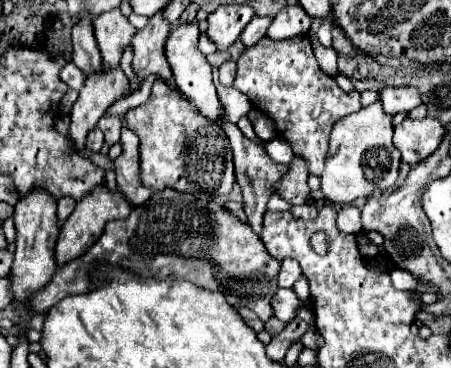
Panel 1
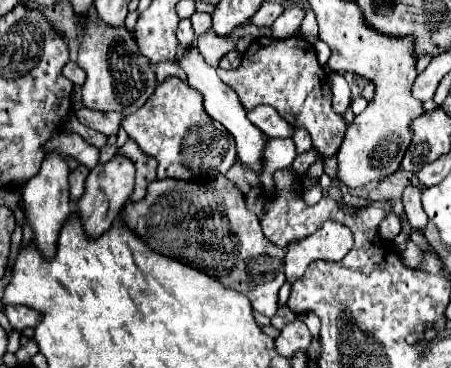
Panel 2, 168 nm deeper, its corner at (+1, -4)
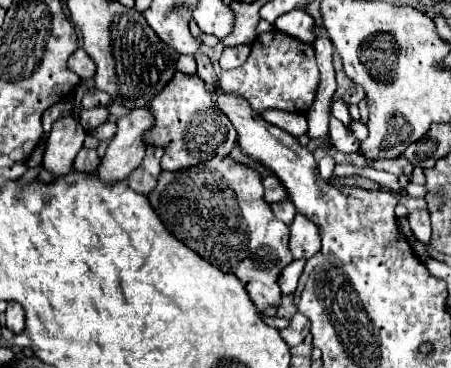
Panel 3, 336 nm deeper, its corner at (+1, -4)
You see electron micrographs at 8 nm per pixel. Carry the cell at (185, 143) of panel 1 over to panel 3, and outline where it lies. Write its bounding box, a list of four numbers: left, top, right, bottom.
[145,72,237,170]

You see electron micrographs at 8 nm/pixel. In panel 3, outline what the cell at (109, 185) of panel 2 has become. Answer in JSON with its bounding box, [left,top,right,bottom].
[97,106,153,182]

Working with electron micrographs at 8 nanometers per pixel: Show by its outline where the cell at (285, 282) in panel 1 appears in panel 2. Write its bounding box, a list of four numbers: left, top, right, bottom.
[285,220,353,284]

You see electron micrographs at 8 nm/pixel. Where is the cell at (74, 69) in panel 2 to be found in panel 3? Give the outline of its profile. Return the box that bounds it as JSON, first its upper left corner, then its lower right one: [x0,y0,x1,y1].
[69,48,95,78]

